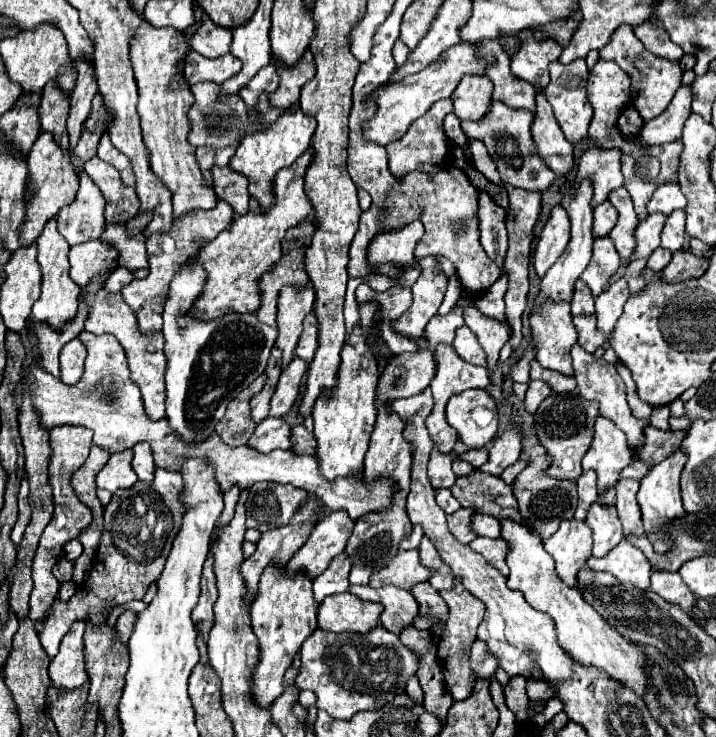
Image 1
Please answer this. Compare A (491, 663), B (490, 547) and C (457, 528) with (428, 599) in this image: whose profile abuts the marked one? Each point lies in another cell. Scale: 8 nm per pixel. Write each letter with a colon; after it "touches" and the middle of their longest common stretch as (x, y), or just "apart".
A: apart
B: apart
C: apart

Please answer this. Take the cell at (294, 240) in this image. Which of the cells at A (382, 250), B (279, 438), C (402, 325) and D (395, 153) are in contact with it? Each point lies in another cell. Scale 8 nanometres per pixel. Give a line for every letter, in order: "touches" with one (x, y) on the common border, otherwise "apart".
A: apart
B: apart
C: apart
D: apart

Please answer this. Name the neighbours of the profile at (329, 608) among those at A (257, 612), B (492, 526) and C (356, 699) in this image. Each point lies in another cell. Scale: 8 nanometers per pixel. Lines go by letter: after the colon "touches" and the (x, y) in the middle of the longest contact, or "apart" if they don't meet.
A: touches (317, 614)
B: apart
C: touches (348, 631)

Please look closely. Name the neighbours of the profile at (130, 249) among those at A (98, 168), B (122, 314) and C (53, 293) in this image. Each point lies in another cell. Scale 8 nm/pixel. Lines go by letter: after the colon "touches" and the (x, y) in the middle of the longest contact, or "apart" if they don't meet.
A: touches (115, 223)
B: apart
C: apart

